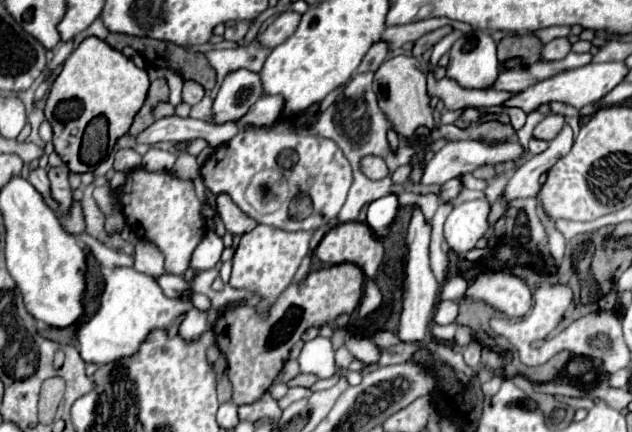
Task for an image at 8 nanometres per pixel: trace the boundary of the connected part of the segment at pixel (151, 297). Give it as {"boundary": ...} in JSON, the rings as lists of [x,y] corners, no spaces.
{"boundary":[[[114,267],[110,273],[104,273],[104,291],[100,293],[98,311],[76,329],[78,353],[84,363],[104,365],[118,361],[120,357],[136,353],[140,341],[144,341],[152,329],[168,329],[180,313],[190,309],[192,303],[164,297],[154,277],[140,273],[134,267]]]}

